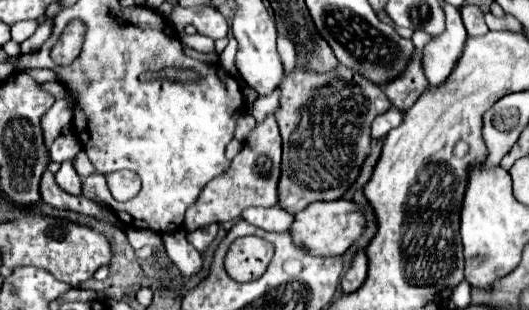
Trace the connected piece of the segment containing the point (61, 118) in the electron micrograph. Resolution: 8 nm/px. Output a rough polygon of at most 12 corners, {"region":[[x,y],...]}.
{"region":[[55,100],[41,120],[47,148],[61,126],[71,124],[73,108]]}

